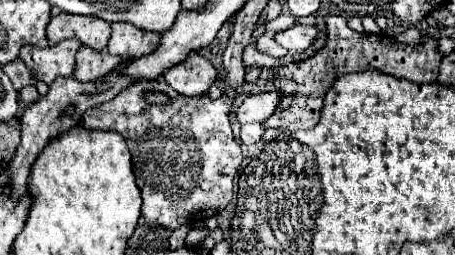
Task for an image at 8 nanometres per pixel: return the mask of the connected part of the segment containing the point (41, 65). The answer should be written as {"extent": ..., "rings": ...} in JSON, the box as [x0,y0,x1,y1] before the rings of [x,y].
{"extent":[21,39,81,85],"rings":[[[65,39],[53,47],[39,49],[33,45],[25,45],[21,49],[23,63],[31,69],[37,81],[51,85],[59,75],[69,77],[75,67],[75,53],[81,47],[77,39]]]}

